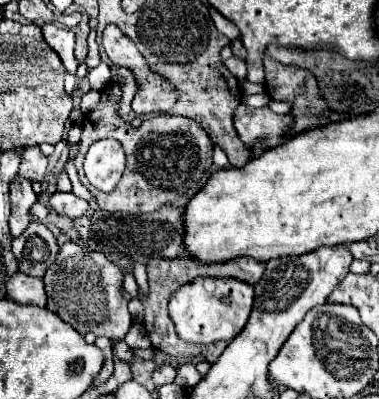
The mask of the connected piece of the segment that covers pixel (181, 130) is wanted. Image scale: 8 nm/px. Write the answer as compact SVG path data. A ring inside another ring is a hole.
M110 83L102 91L102 99L98 107L84 117L82 149L80 149L80 155L76 157L76 169L78 169L82 185L94 195L96 205L100 205L102 209L110 213L120 211L120 213L132 213L132 215L152 213L158 207L192 193L198 187L198 183L208 175L212 167L212 141L208 133L202 127L198 127L196 121L188 117L164 115L164 117L142 121L140 127L134 127L118 115L120 99L122 99L120 87ZM102 137L118 139L126 151L126 167L122 179L116 185L116 189L110 193L102 193L96 187L92 187L86 181L84 171L82 171L86 149Z

